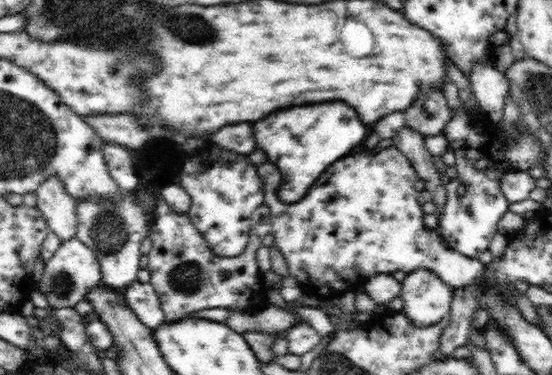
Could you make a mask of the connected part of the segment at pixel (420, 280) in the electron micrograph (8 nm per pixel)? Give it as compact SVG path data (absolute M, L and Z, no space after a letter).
M428 269L409 273L401 283L403 312L414 326L434 326L449 317L453 294L450 286Z

